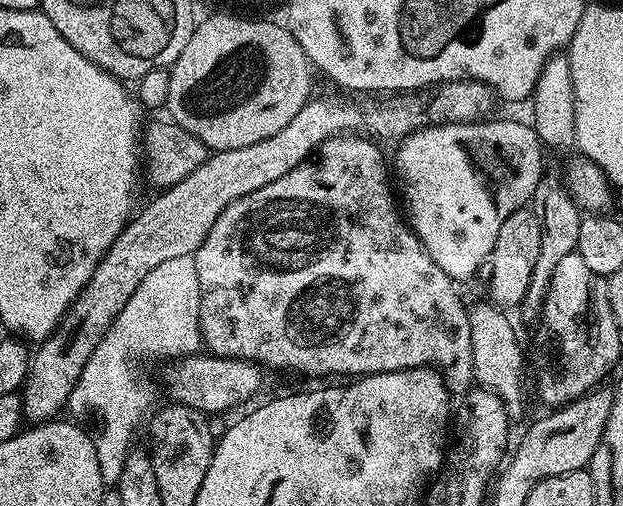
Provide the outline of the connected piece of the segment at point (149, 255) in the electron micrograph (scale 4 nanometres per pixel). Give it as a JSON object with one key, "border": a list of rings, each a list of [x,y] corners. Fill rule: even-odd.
{"border":[[[456,79],[453,81],[443,82],[441,85],[433,88],[430,103],[426,99],[418,100],[418,97],[390,97],[387,103],[349,103],[346,99],[318,99],[311,97],[304,105],[304,109],[300,109],[300,113],[296,113],[296,117],[292,117],[292,121],[288,125],[284,125],[284,129],[280,129],[280,133],[275,133],[273,137],[264,137],[264,141],[256,141],[256,145],[244,145],[244,149],[228,149],[227,151],[215,151],[196,169],[192,169],[192,173],[188,173],[188,177],[184,177],[184,181],[180,181],[176,185],[159,190],[158,195],[146,208],[139,210],[137,214],[131,218],[126,224],[126,228],[120,233],[120,237],[116,237],[116,241],[108,249],[108,253],[100,261],[100,265],[96,269],[96,273],[92,273],[92,277],[88,281],[88,285],[78,294],[78,300],[72,304],[66,316],[48,338],[42,340],[33,352],[30,360],[30,372],[24,384],[24,415],[30,421],[50,421],[55,418],[54,415],[62,406],[71,402],[74,390],[76,389],[76,381],[80,381],[80,373],[84,373],[84,365],[88,365],[88,357],[92,357],[92,349],[96,349],[96,345],[100,345],[100,341],[104,337],[104,333],[108,333],[108,329],[116,321],[116,317],[120,313],[120,309],[129,307],[132,293],[136,293],[136,285],[140,285],[140,281],[144,281],[144,277],[148,277],[148,273],[152,273],[152,269],[156,269],[156,265],[164,265],[164,261],[173,261],[176,257],[188,257],[195,255],[200,249],[200,245],[204,245],[204,237],[208,237],[208,233],[212,229],[212,225],[216,225],[216,217],[220,217],[220,213],[224,213],[224,209],[228,209],[228,205],[232,205],[232,201],[236,201],[240,197],[248,197],[248,193],[256,193],[256,189],[264,189],[264,185],[272,185],[272,181],[280,181],[280,177],[284,177],[284,173],[292,173],[292,169],[296,169],[296,165],[306,162],[313,156],[314,152],[322,146],[324,141],[328,141],[334,135],[345,135],[353,133],[363,137],[369,137],[375,141],[383,141],[382,139],[394,139],[393,141],[401,141],[406,136],[412,134],[413,131],[421,131],[423,127],[430,125],[439,125],[442,123],[477,123],[485,120],[491,114],[490,111],[496,104],[496,96],[487,83],[477,83],[474,79]]]}

